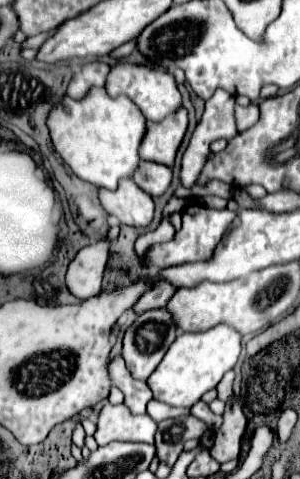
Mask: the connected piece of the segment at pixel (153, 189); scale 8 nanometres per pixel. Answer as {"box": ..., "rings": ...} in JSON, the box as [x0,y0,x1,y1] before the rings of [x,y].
{"box":[133,161,173,197],"rings":[[[141,161],[139,169],[133,173],[133,179],[145,193],[149,193],[151,197],[159,197],[169,189],[171,179],[173,179],[173,171],[165,165],[159,165],[159,163]]]}

